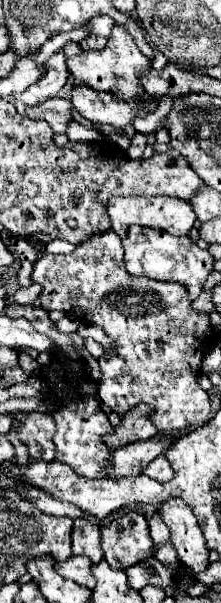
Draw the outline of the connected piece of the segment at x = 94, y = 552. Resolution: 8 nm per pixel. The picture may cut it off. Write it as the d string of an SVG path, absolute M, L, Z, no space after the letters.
M86 518L74 520L72 552L88 556L94 564L104 558L104 552L100 548L100 532L96 524L90 524Z

